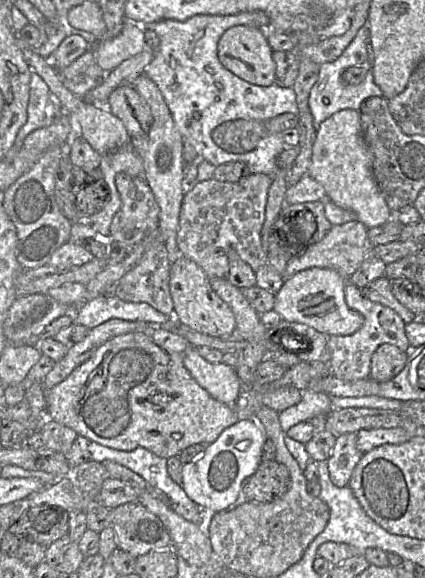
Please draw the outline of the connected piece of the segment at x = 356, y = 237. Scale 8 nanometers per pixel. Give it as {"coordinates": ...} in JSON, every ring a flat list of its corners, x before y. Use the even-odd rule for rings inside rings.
{"coordinates":[[358,220,333,226,321,241,310,245,301,256,289,259,284,278,290,278,302,270,318,267,333,269,348,280,362,262,374,253,375,246,369,240,368,230,369,228]]}

